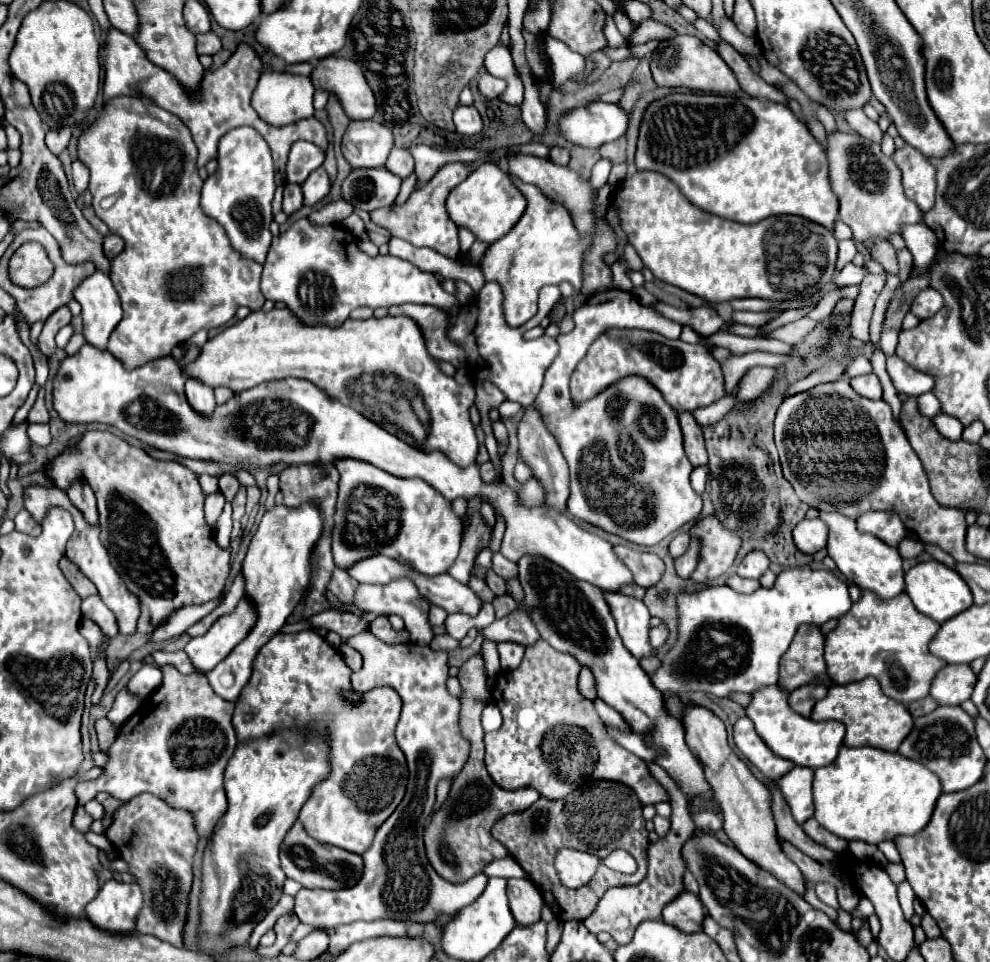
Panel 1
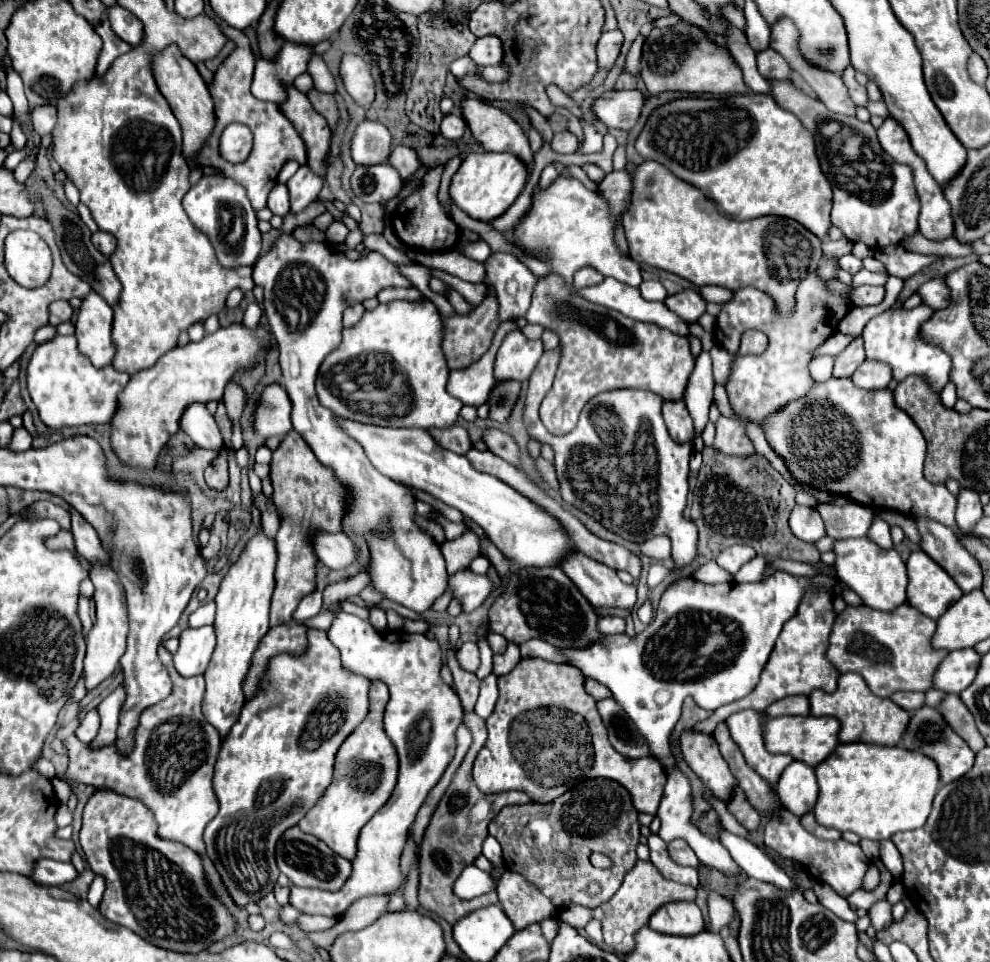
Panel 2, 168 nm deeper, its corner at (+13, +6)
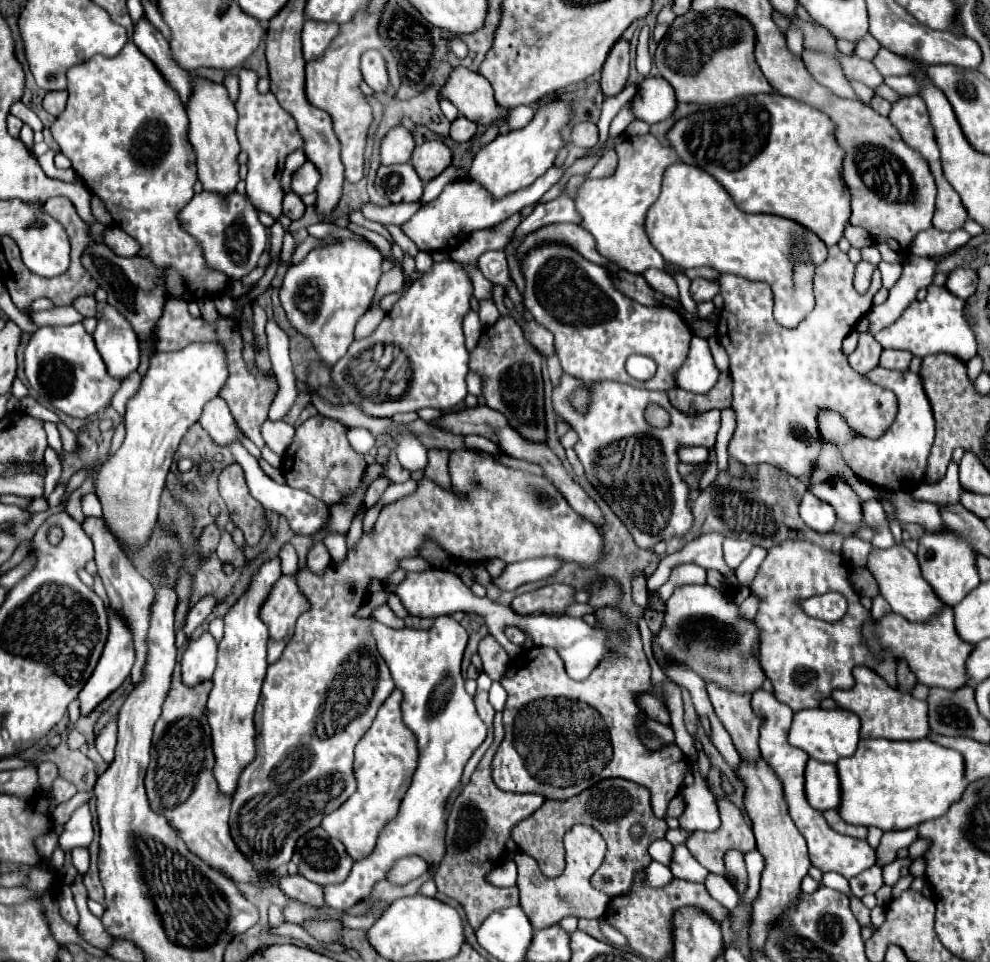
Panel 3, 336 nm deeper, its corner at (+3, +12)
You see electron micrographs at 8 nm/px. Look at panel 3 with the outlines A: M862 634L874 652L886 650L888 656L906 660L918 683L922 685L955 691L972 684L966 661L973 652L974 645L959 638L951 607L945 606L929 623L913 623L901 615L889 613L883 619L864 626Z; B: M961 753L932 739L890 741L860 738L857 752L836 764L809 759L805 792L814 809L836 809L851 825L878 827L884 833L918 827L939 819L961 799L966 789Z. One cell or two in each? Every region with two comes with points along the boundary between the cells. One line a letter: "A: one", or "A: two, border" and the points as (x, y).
A: one
B: two, border (836, 764), (841, 794), (838, 809)

